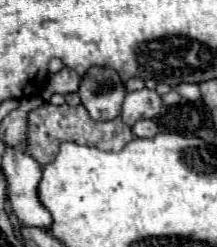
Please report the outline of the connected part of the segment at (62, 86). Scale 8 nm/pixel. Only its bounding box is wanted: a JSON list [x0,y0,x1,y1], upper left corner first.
[42,67,80,101]

